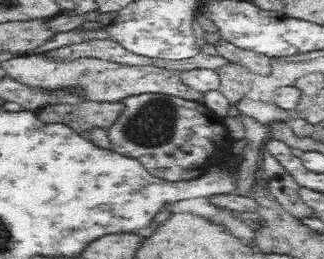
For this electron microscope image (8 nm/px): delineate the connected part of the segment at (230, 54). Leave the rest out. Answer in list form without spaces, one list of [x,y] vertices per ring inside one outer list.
[[[223,39],[214,44],[214,50],[218,56],[222,56],[236,65],[246,67],[252,73],[266,76],[272,72],[273,66],[271,66],[270,57],[265,54],[233,46]]]

